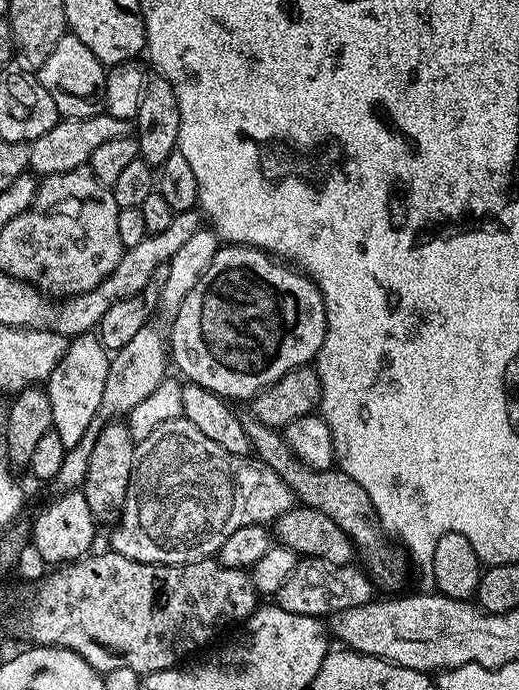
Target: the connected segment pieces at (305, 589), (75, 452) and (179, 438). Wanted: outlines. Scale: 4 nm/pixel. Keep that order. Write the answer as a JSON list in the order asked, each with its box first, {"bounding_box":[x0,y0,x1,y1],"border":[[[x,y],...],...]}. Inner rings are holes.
[{"bounding_box":[274,556,374,618],"border":[[[310,556],[297,559],[294,574],[286,578],[285,584],[274,594],[274,600],[282,610],[290,610],[290,614],[328,618],[333,612],[362,606],[373,596],[374,585],[367,572],[352,564],[335,564]]]},{"bounding_box":[54,326,170,492],"border":[[[149,326],[138,330],[122,350],[118,350],[108,361],[106,370],[106,386],[102,389],[102,402],[100,403],[100,415],[90,422],[86,434],[82,434],[82,442],[78,446],[67,449],[62,458],[62,467],[58,469],[58,474],[54,481],[55,491],[74,492],[83,489],[86,478],[86,466],[90,466],[90,450],[94,450],[94,441],[103,430],[106,422],[115,421],[117,418],[127,417],[138,402],[143,402],[149,394],[157,389],[158,385],[169,375],[170,372],[170,344],[155,326]]]},{"bounding_box":[110,418,296,564],"border":[[[181,418],[162,422],[162,426],[158,426],[158,430],[154,430],[154,434],[150,434],[150,438],[141,440],[136,445],[134,466],[128,479],[124,505],[120,508],[118,519],[115,521],[117,524],[116,529],[112,532],[110,548],[113,552],[143,564],[189,564],[190,562],[198,562],[215,557],[219,553],[222,542],[226,542],[226,538],[230,538],[230,534],[234,534],[234,530],[242,530],[242,526],[250,526],[251,524],[271,525],[279,516],[290,511],[296,503],[296,495],[292,493],[290,486],[286,486],[286,482],[282,482],[282,478],[278,478],[278,474],[274,474],[274,470],[270,470],[259,460],[248,456],[230,454],[230,450],[222,450],[222,446],[218,446],[218,442],[206,438],[206,434],[202,434],[202,430],[198,430],[198,426],[194,426],[194,422],[189,420]]]}]

